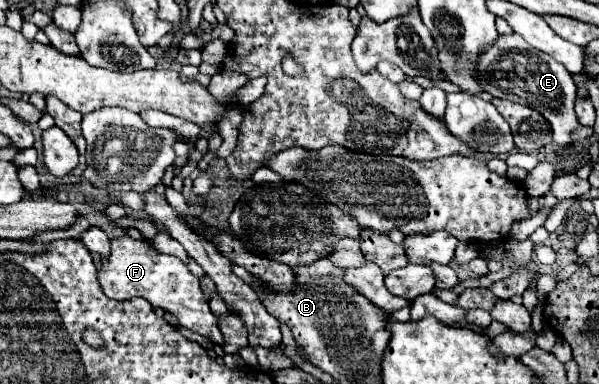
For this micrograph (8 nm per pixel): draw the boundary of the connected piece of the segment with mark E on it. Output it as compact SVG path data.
M500 34L498 40L488 46L484 54L480 54L480 62L476 62L476 74L480 74L484 92L492 94L494 98L508 98L524 106L532 106L552 124L554 142L558 146L570 144L572 130L580 128L580 122L574 114L576 84L570 72L552 56L528 46L528 42L524 42L524 38L518 34Z

